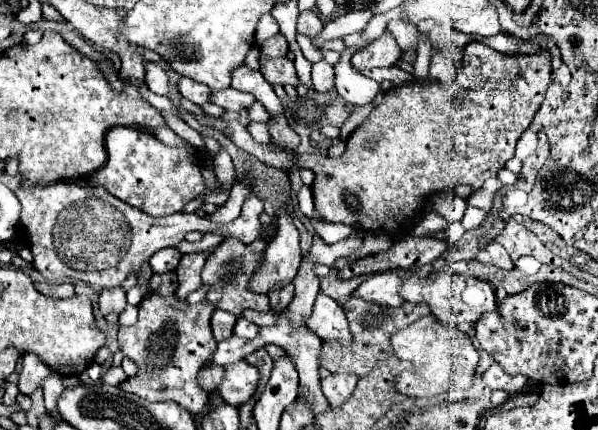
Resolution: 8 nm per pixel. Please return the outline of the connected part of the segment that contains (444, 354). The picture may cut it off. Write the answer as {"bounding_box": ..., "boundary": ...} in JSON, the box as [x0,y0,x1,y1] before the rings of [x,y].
{"bounding_box":[391,315,479,397],"boundary":[[[433,315],[421,317],[403,331],[391,337],[393,351],[399,359],[409,359],[413,363],[411,371],[403,371],[395,379],[395,389],[409,397],[433,397],[449,389],[467,389],[473,385],[473,373],[479,363],[479,351],[467,333],[457,327],[447,327],[439,323]]]}

